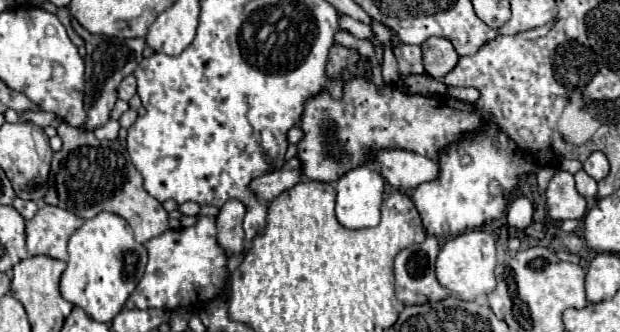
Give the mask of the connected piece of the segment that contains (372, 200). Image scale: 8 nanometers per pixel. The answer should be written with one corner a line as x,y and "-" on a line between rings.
367,165
347,171
337,181
337,187
335,187
335,191
337,191
337,205
335,205
337,221
347,229
375,227
379,223
379,217
381,217
379,207
381,207
381,201
383,201
383,187
385,187
383,177

